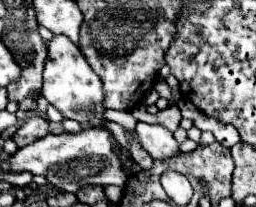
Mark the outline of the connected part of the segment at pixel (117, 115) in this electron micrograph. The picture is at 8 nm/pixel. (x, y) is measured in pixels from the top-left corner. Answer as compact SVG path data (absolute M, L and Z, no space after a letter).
M106 109L104 112L104 118L123 124L123 126L130 131L134 130L134 127L137 124L137 120L134 118L130 111Z

